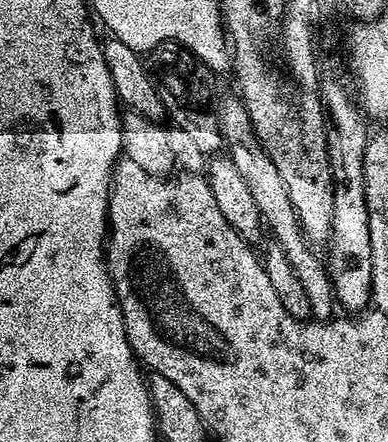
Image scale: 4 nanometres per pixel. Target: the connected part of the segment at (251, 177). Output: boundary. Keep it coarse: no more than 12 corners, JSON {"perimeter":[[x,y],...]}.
{"perimeter":[[241,97],[216,102],[225,153],[311,311],[335,300],[319,251],[302,234],[288,188]]}

